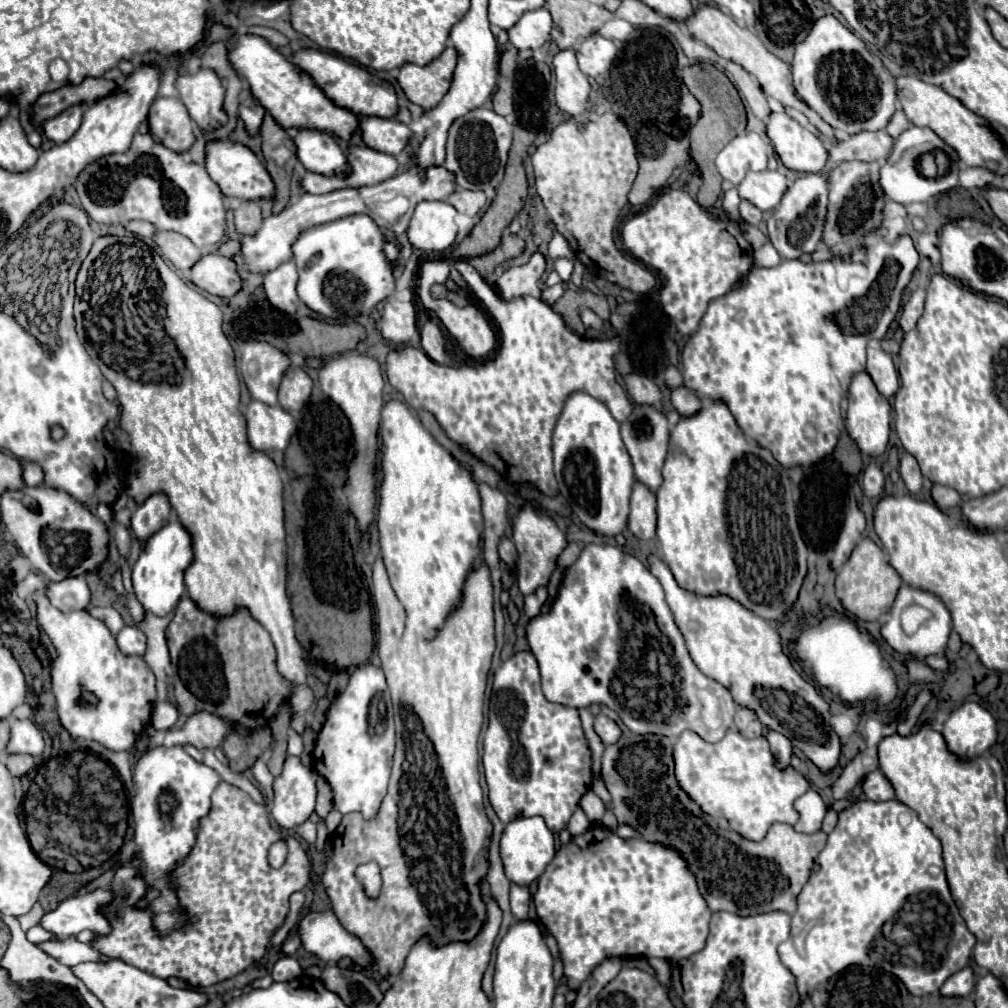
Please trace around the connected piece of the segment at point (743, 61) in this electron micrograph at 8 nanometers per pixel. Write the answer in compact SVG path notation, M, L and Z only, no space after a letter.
M701 6L701 8L697 8L697 12L695 12L691 18L685 20L685 26L689 28L689 32L691 32L697 40L705 42L705 44L707 44L709 48L713 48L721 58L727 58L727 60L739 64L739 66L743 66L749 74L753 74L753 76L759 80L761 88L763 88L771 98L775 98L775 100L781 102L783 106L791 106L791 108L803 112L803 114L807 116L807 120L817 128L817 132L819 132L823 138L829 138L831 142L835 142L833 128L797 96L797 92L795 92L795 88L793 88L789 64L785 64L785 62L779 60L775 54L771 54L771 52L761 44L761 40L759 40L749 28L739 26L729 14L725 14L725 12L721 12L719 8L713 8L713 6Z

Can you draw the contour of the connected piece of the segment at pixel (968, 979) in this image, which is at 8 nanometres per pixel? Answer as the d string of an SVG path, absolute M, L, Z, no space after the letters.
M967 966L959 972L955 972L951 978L945 980L945 984L939 988L941 996L969 996L975 988L975 976L973 970Z

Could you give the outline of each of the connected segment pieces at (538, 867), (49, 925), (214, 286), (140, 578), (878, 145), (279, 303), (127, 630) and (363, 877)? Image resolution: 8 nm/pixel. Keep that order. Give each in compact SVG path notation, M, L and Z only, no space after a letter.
M539 816L513 820L511 824L505 826L505 832L501 838L501 856L503 856L503 864L509 880L515 880L515 884L531 884L545 872L547 864L553 860L555 836Z
M95 890L89 894L79 892L77 896L61 902L55 912L47 912L41 920L41 926L57 936L75 936L85 928L97 934L107 934L111 926L107 918L99 912L99 908L109 904L111 900L111 890Z
M217 254L203 256L203 260L199 260L195 268L191 268L189 278L199 288L221 298L235 296L243 286L243 280L239 278L237 272L237 264L231 258L217 256Z
M171 520L145 544L139 560L133 566L131 582L133 582L133 592L137 600L147 612L155 616L167 616L177 606L179 598L185 592L183 570L191 564L191 560L193 560L191 536L177 520Z
M861 132L851 136L849 140L837 140L829 144L829 160L861 160L861 162L883 162L889 158L893 148L893 138L885 132Z
M293 260L283 262L279 268L267 272L263 280L263 288L271 306L287 314L293 314L301 304L295 286L297 286L297 268Z
M125 626L117 636L117 646L127 656L145 656L147 636L137 626Z
M367 862L367 864L357 866L355 878L361 882L367 898L377 898L379 896L379 892L381 892L381 874L379 874L379 866L375 862Z

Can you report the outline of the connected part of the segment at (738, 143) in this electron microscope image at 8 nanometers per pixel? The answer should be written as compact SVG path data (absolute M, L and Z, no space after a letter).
M755 132L739 134L717 154L715 166L725 180L731 180L737 186L747 172L767 168L767 146Z

